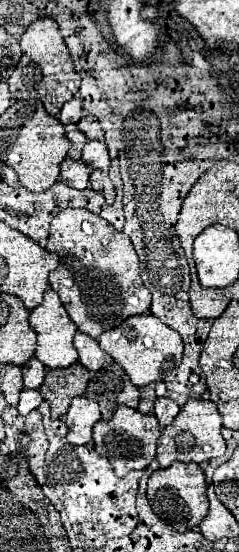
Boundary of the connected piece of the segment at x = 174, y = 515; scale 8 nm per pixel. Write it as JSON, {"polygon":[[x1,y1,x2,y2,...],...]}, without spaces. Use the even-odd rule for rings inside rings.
{"polygon":[[174,462,166,470,156,470,148,478,148,490,146,496,150,500,152,510,166,522,170,524,176,532,186,532,194,530,200,520,208,514,208,496,206,496,206,478,204,472,198,468,198,464,190,462]]}

